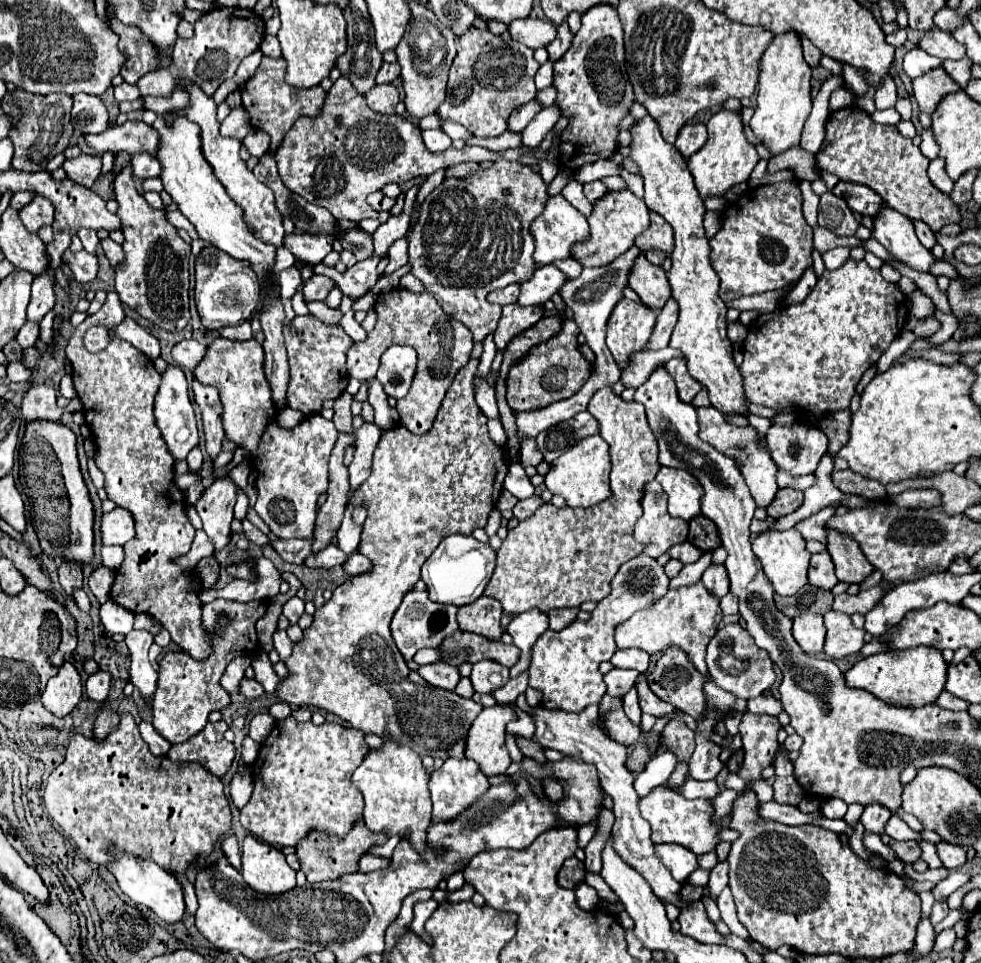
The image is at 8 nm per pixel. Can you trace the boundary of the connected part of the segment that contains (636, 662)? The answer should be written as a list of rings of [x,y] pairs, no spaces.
[[[626,649],[626,651],[616,651],[610,661],[614,667],[636,669],[640,673],[646,673],[648,663],[650,663],[650,655],[644,651],[638,651],[638,649]]]

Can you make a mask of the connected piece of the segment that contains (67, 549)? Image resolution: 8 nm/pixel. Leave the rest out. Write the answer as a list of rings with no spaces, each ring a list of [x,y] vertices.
[[[32,421],[20,445],[20,467],[24,473],[24,495],[30,503],[32,525],[42,551],[56,559],[92,563],[94,559],[94,505],[80,473],[76,435],[62,423]]]

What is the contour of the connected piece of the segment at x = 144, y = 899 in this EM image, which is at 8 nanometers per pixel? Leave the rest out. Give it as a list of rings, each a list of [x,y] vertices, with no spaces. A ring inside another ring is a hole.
[[[116,853],[116,861],[108,867],[108,871],[116,877],[120,889],[134,903],[152,909],[166,923],[182,921],[184,911],[186,911],[186,905],[184,905],[184,887],[180,885],[180,881],[172,873],[160,869],[158,865],[154,865],[148,859],[136,859],[132,855],[122,855],[122,853]]]

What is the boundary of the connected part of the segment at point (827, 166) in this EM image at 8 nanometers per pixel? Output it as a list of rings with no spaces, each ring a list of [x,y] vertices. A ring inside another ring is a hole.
[[[844,107],[834,113],[830,113],[826,121],[826,137],[816,153],[816,165],[818,171],[826,171],[836,175],[842,181],[862,183],[876,191],[884,203],[898,213],[920,219],[928,223],[928,227],[936,233],[944,225],[960,221],[958,207],[950,201],[948,195],[934,189],[926,169],[930,159],[926,159],[912,143],[912,139],[904,137],[896,125],[882,125],[872,119],[870,113],[858,109],[858,107]]]

